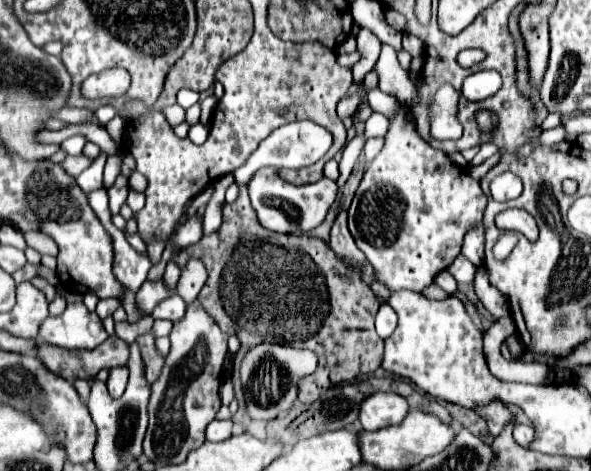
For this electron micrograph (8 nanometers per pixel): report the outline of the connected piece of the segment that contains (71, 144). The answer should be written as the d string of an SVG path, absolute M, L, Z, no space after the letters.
M77 134L77 136L71 136L71 138L67 138L65 142L61 142L61 148L67 150L67 154L77 156L77 154L83 150L85 142L87 142L87 138L85 138L83 134Z

